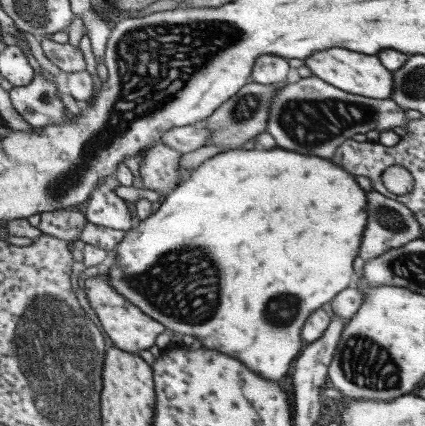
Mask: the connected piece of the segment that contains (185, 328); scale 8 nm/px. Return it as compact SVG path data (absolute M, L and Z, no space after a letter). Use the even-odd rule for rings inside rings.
M259 146L252 151L240 147L220 152L220 155L207 159L192 171L175 190L165 199L161 199L151 215L139 221L137 227L126 232L121 245L118 245L114 252L115 267L110 267L107 271L109 283L117 289L117 293L137 304L146 315L160 321L168 329L174 329L175 334L178 331L184 335L198 337L207 349L216 349L220 353L234 353L230 357L242 359L241 363L250 367L250 371L256 371L258 375L265 376L270 381L281 381L288 373L290 361L298 356L298 351L302 347L298 331L308 315L324 303L332 301L340 291L351 287L354 277L352 261L358 254L361 234L366 224L364 207L366 207L366 193L356 183L354 175L342 171L330 161L298 155L298 152L292 153L277 146L268 150Z

